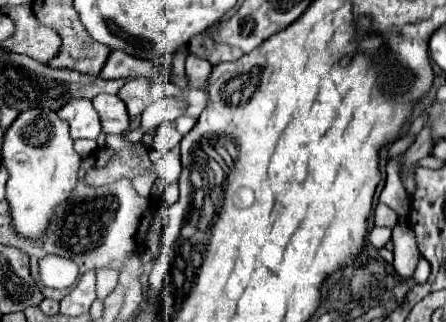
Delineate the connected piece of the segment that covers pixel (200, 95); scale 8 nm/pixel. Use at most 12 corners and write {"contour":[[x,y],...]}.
{"contour":[[188,90],[186,114],[198,118],[210,102],[204,90]]}

